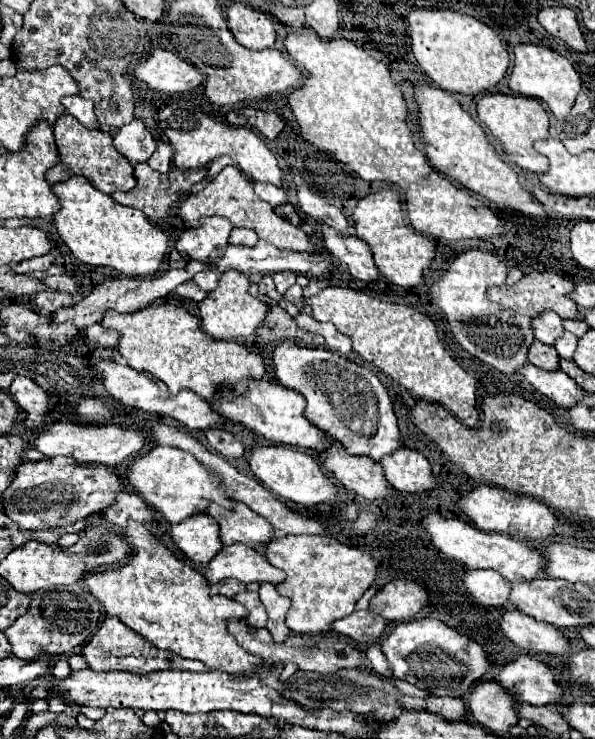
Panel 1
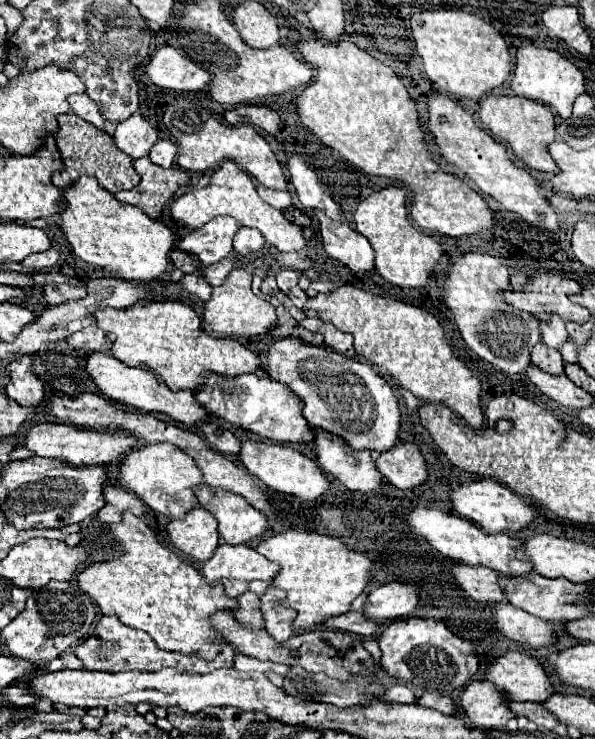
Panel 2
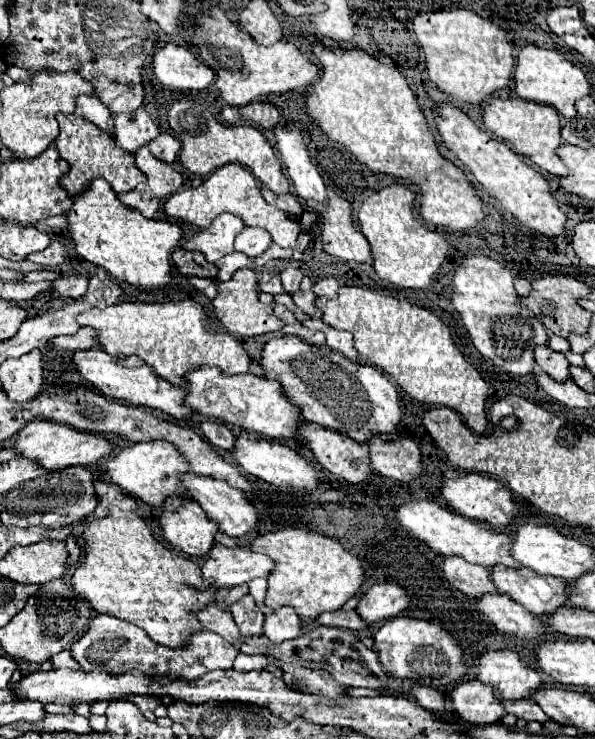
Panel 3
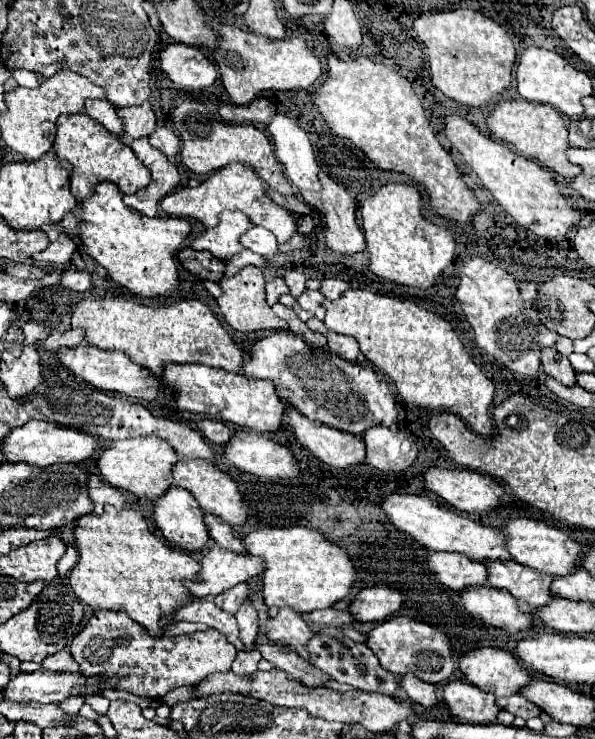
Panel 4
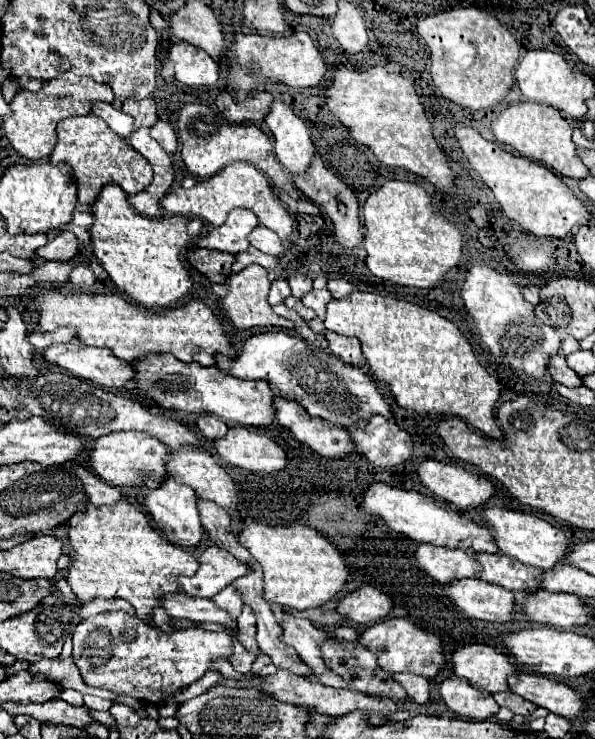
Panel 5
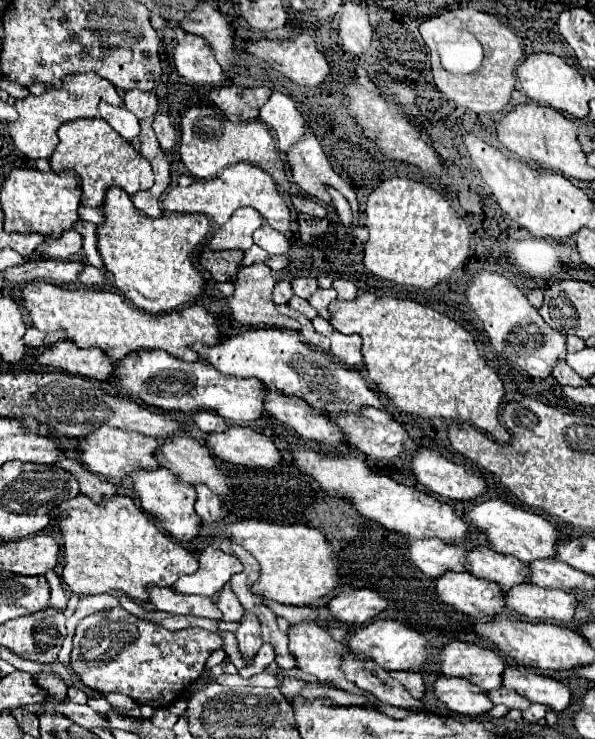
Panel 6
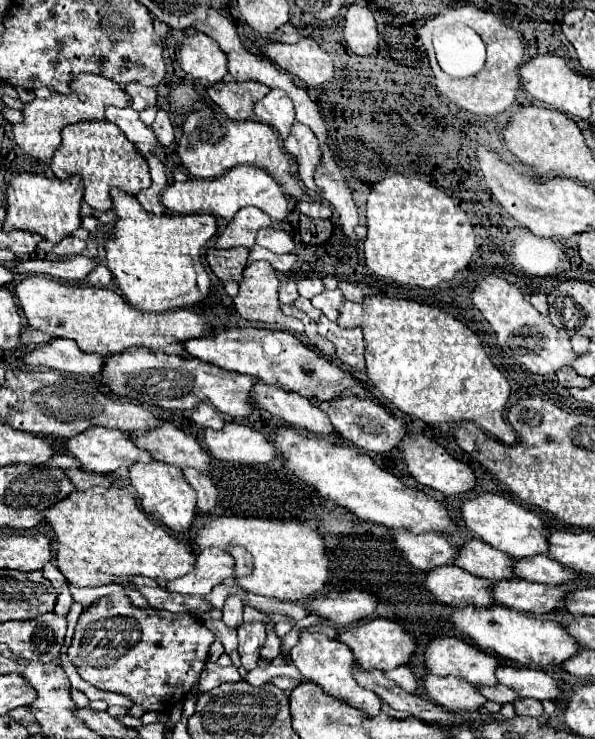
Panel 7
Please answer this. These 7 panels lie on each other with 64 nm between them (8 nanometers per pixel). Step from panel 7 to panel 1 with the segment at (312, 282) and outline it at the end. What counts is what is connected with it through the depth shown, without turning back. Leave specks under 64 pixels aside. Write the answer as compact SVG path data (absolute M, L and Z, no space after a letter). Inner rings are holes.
M278 272L278 274L274 274L272 278L274 278L276 290L278 290L280 294L284 294L290 286L296 284L296 274L292 274L292 272Z

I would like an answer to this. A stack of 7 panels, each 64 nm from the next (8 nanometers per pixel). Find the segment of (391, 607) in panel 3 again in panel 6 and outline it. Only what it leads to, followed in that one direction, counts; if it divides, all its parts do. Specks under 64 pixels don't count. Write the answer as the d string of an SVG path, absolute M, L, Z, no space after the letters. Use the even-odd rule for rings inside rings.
M354 588L334 596L328 602L328 610L340 624L364 624L376 618L386 608L386 600L370 588Z

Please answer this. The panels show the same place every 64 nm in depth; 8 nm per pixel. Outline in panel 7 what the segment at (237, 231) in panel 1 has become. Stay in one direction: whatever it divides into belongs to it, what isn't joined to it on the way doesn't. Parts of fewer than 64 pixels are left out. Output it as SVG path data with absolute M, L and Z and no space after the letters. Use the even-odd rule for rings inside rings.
M266 228L266 230L260 230L258 236L256 236L256 242L262 246L262 248L268 248L276 254L286 254L286 252L292 252L294 250L294 242L292 242L292 236L284 230L278 230L278 228Z

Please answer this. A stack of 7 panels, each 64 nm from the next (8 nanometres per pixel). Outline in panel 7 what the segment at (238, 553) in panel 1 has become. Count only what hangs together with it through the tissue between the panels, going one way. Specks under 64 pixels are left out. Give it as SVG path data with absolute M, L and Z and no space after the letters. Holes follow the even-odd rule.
M204 548L196 558L196 568L186 576L170 580L166 590L172 594L208 596L210 590L234 574L234 558L220 548Z

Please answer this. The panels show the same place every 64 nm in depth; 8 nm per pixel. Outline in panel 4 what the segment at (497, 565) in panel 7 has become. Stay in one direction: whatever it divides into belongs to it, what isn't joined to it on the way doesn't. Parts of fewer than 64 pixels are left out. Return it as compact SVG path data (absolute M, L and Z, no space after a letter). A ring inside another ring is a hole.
M490 560L484 562L488 570L488 584L508 590L512 596L530 604L530 608L544 606L550 600L552 576L524 568L516 560Z

